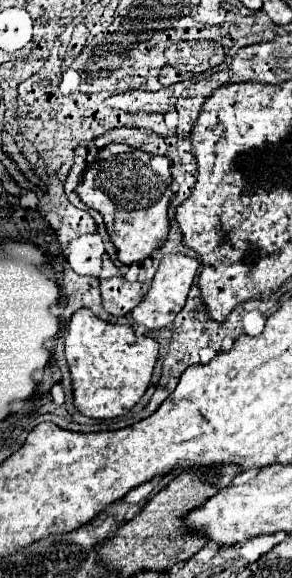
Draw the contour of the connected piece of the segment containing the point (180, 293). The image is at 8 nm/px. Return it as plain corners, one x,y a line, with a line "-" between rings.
166,255
162,261
160,261
160,267
154,275
154,281
152,281
152,287
150,291
146,293
146,297
142,299
142,303
138,303
132,311
132,317
138,325
144,325
146,329
162,329
162,327
168,327
172,325
174,317
182,311
184,303
186,303
186,297
188,297
188,291
192,287
192,281
196,277
196,271
198,271
198,261
194,257
186,257
186,255

